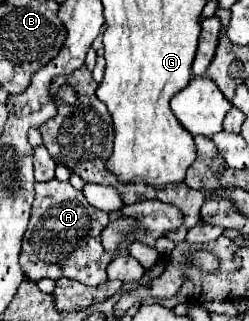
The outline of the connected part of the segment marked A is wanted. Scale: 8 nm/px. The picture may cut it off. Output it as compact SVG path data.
M48 180L36 182L36 200L24 244L20 252L20 266L32 282L42 278L72 278L88 286L100 286L106 278L106 266L114 260L114 254L104 252L100 244L100 230L116 218L114 212L102 212L86 202L84 194L70 182Z

